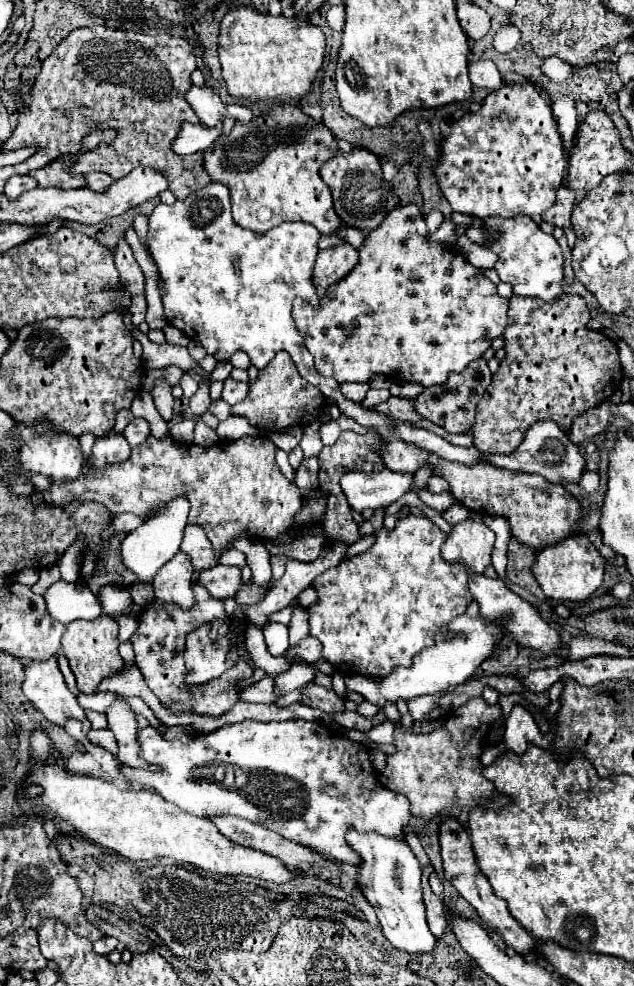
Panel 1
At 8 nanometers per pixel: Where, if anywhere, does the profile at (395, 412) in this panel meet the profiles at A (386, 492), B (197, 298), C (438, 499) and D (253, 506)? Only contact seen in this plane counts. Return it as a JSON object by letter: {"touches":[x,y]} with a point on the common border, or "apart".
{"A":"apart","B":{"touches":[391,416]},"C":"apart","D":"apart"}

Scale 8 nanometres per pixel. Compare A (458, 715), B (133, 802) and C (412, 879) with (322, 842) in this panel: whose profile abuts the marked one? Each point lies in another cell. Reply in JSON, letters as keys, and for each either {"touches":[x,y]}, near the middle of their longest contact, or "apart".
{"A":{"touches":[404,795]},"B":{"touches":[173,803]},"C":{"touches":[365,831]}}

